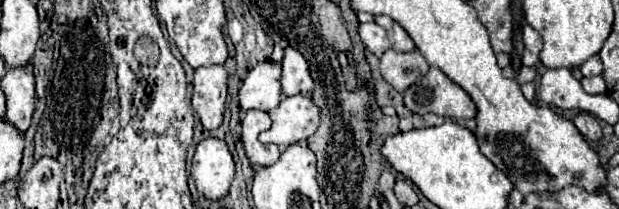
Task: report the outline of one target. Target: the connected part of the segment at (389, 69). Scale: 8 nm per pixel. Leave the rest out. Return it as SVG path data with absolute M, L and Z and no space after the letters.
M386 50L380 58L380 72L382 78L392 84L396 90L406 90L410 84L414 84L418 78L422 78L428 72L428 64L420 50L412 52L396 52Z

